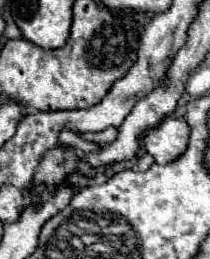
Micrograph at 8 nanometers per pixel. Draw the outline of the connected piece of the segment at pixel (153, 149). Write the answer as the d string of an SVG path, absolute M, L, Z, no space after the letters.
M165 117L161 125L155 129L149 129L143 135L145 151L155 159L155 163L169 163L177 159L189 141L189 125L185 119L173 119Z

